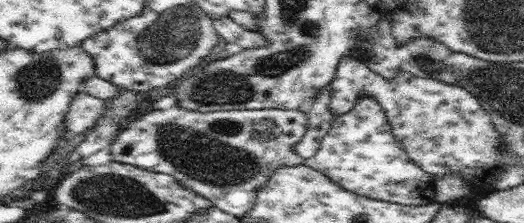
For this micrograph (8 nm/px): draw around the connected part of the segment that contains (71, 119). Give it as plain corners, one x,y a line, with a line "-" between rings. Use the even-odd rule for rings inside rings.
79,92
70,104
65,117
67,131
76,134
90,129
107,110
107,101
88,93

